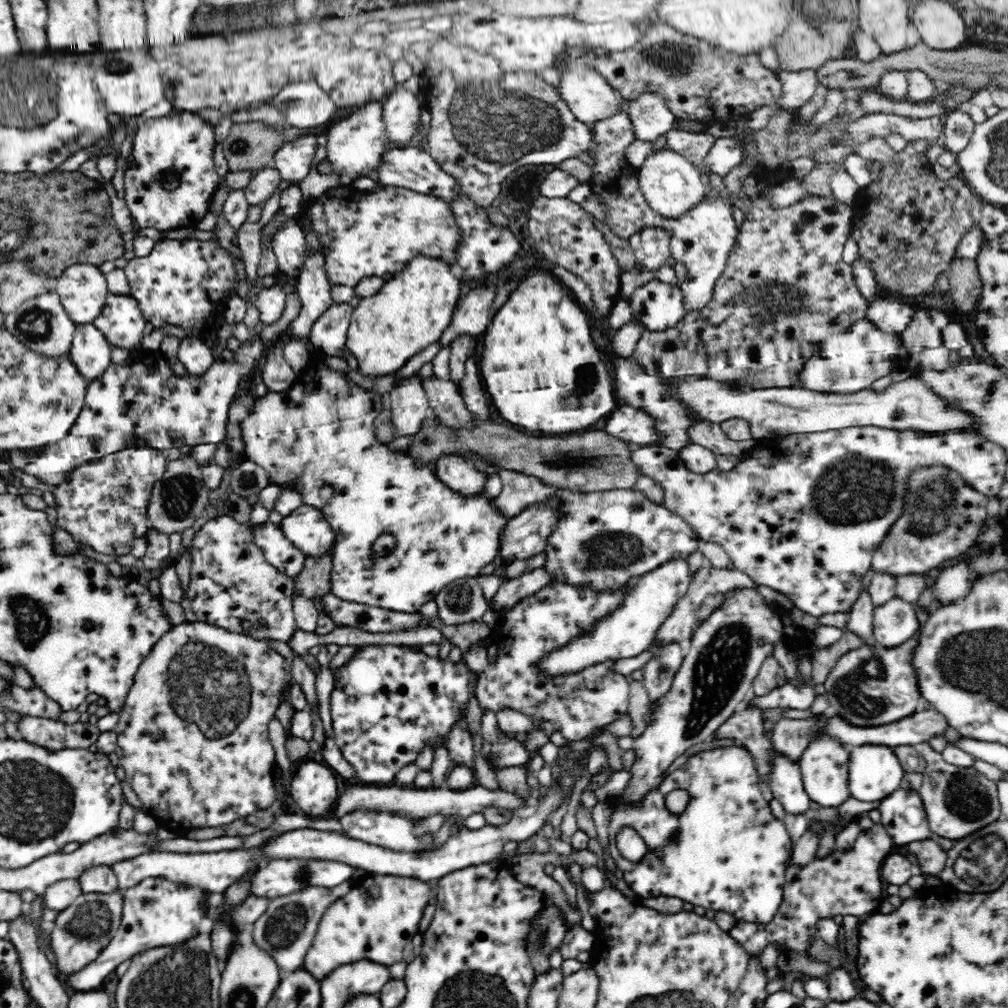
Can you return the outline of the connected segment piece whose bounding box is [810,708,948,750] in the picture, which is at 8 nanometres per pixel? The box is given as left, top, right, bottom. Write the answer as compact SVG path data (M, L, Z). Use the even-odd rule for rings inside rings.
M932 708L906 716L901 720L896 720L896 722L882 724L882 726L855 726L844 720L844 718L831 714L830 711L822 714L814 714L811 718L818 722L816 722L814 732L812 732L812 736L810 736L810 743L817 742L823 737L830 737L830 739L834 739L840 747L847 750L852 747L865 745L880 745L888 748L895 748L900 745L917 746L923 741L930 740L930 738L935 735L944 734L944 727L948 726L944 717Z

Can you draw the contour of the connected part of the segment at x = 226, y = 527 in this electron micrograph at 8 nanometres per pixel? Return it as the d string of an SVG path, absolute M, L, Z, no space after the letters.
M226 515L208 520L195 534L190 545L190 553L190 582L184 600L180 602L185 610L186 622L208 623L260 640L289 640L294 627L297 626L292 604L295 579L265 559L261 548L253 541L253 527L248 522L242 523Z

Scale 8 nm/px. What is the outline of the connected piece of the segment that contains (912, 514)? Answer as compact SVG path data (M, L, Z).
M943 466L912 472L902 516L874 551L871 569L876 574L896 576L929 571L944 560L965 556L975 544L980 526L988 518L988 497L974 490L952 470Z

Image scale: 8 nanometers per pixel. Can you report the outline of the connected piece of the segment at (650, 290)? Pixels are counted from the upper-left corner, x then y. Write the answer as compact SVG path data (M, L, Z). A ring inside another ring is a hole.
M647 280L631 294L629 306L650 332L674 328L685 318L682 291L674 284Z

